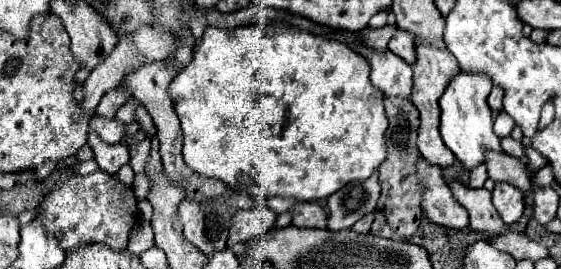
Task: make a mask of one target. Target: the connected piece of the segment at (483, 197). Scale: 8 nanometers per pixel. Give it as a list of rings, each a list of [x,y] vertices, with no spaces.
[[[458,180],[448,182],[448,188],[450,188],[454,200],[458,200],[458,204],[462,204],[468,210],[470,228],[488,232],[490,236],[500,234],[500,230],[504,228],[504,222],[500,220],[496,208],[492,206],[492,198],[490,198],[488,190],[470,188]]]

